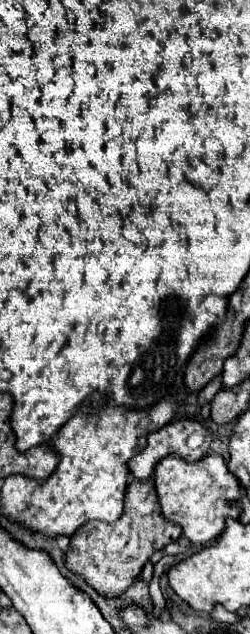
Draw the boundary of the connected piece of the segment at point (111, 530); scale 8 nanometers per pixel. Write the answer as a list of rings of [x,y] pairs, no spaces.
[[[135,479],[129,483],[125,493],[125,511],[115,523],[89,521],[73,533],[65,553],[65,567],[71,573],[81,575],[99,595],[121,595],[121,591],[127,591],[129,583],[139,577],[149,557],[179,537],[181,527],[165,521],[159,511],[153,479]]]

